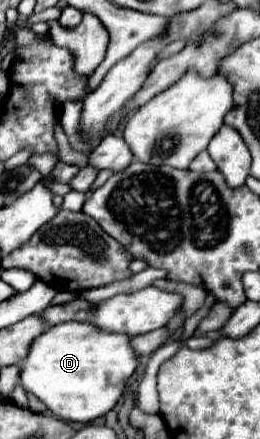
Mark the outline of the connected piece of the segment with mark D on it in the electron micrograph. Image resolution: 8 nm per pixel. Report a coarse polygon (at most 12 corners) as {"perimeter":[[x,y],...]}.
{"perimeter":[[90,323],[30,343],[22,387],[90,423],[138,367],[130,337]]}

